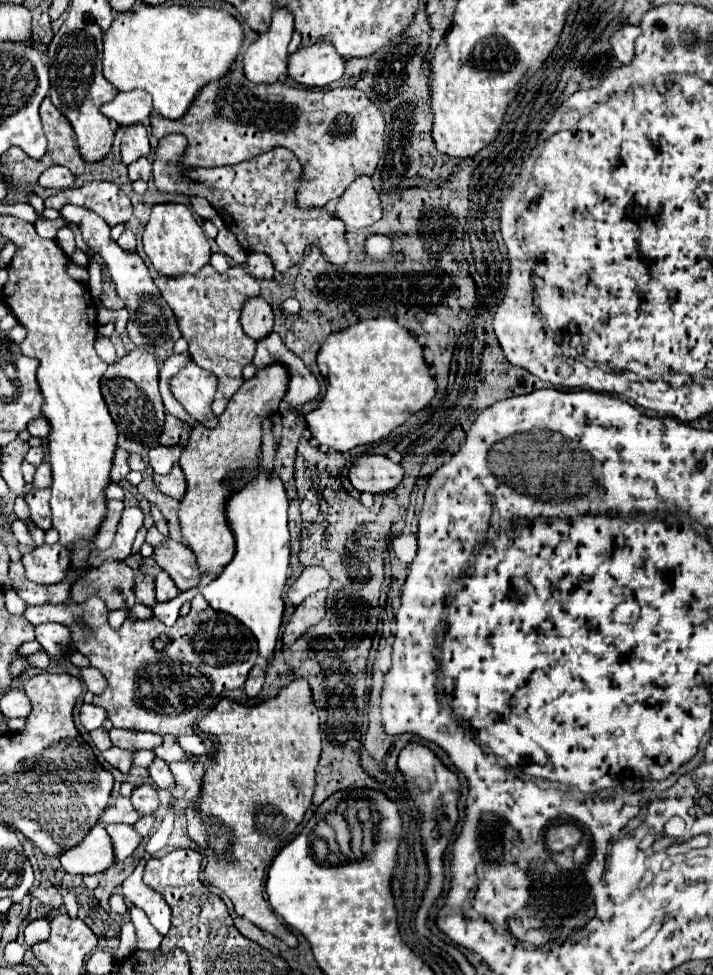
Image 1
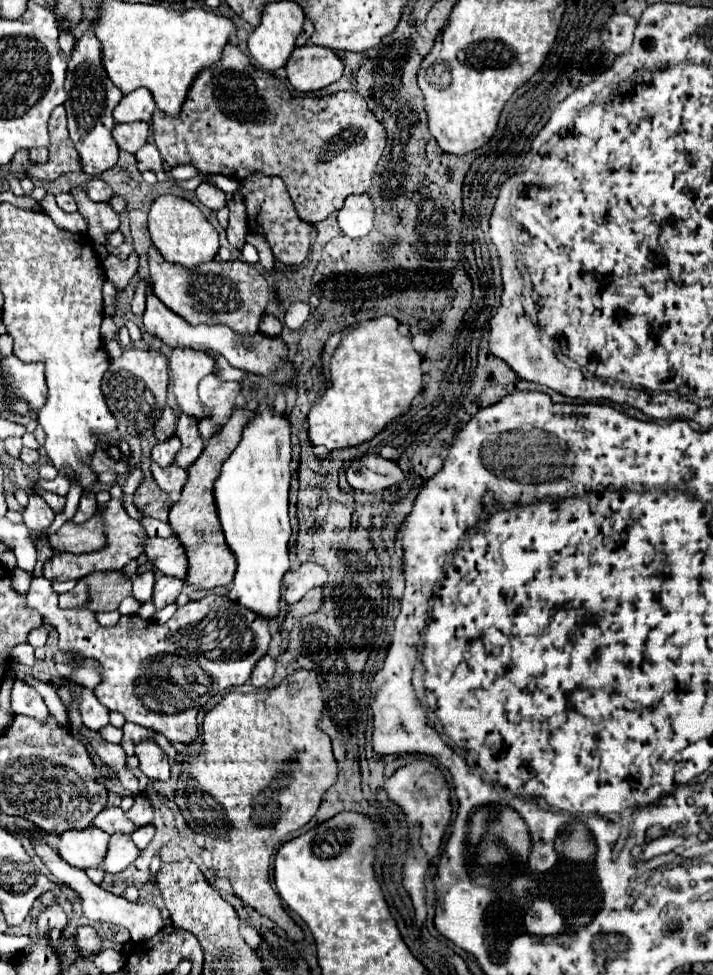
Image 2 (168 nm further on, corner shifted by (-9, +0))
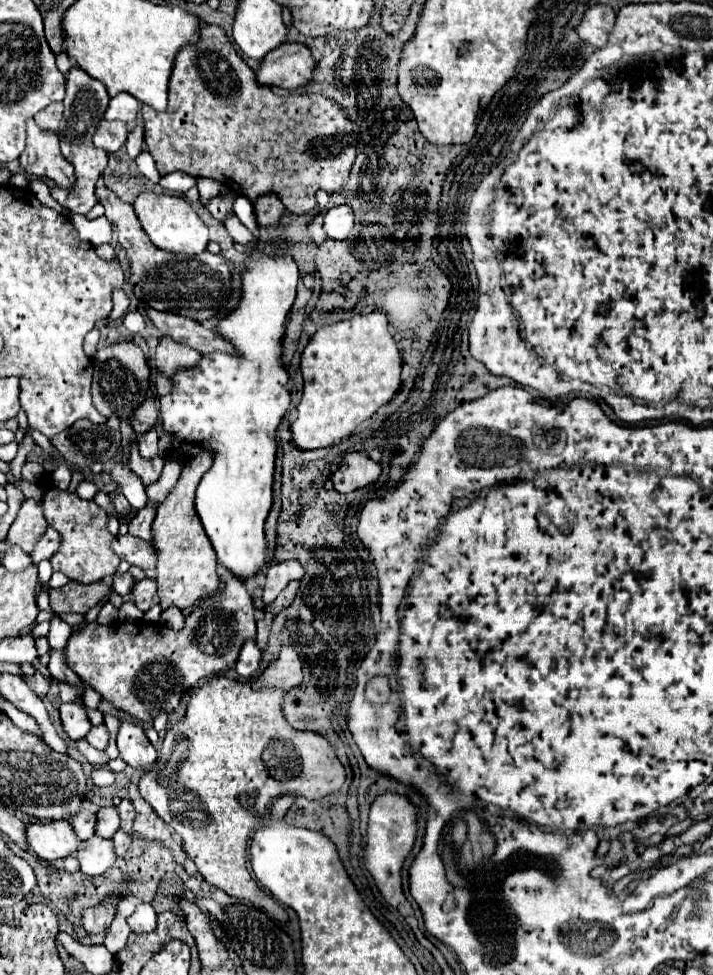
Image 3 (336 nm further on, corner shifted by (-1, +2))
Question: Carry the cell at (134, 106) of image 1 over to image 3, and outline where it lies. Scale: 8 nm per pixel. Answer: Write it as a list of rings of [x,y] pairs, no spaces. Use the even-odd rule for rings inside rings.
[[[121,92],[115,98],[111,98],[109,108],[105,112],[105,120],[121,120],[125,124],[133,124],[139,108],[141,108],[141,102],[137,98],[133,98],[127,92]]]

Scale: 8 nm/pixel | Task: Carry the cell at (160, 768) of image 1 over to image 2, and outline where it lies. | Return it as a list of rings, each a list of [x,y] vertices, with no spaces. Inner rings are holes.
[[[141,740],[135,744],[135,756],[139,758],[139,768],[149,780],[169,780],[171,764],[167,754],[153,742]]]

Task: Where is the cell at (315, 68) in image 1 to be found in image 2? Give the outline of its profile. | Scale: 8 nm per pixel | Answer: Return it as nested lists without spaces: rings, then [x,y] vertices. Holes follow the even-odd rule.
[[[307,44],[295,48],[285,70],[297,92],[313,92],[337,82],[343,76],[343,62],[331,48]]]

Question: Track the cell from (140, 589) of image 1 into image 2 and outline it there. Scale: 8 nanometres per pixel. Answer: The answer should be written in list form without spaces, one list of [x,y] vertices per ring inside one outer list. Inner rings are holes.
[[[143,572],[133,578],[133,598],[137,602],[147,602],[153,596],[153,584],[155,584],[155,574],[153,572]]]

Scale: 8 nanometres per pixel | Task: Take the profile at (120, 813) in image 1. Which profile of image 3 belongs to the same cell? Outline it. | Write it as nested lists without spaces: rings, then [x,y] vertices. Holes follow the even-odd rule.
[[[81,810],[81,814],[77,814],[71,824],[75,826],[75,832],[81,840],[87,840],[95,834],[95,826],[97,826],[97,812],[91,810]]]

